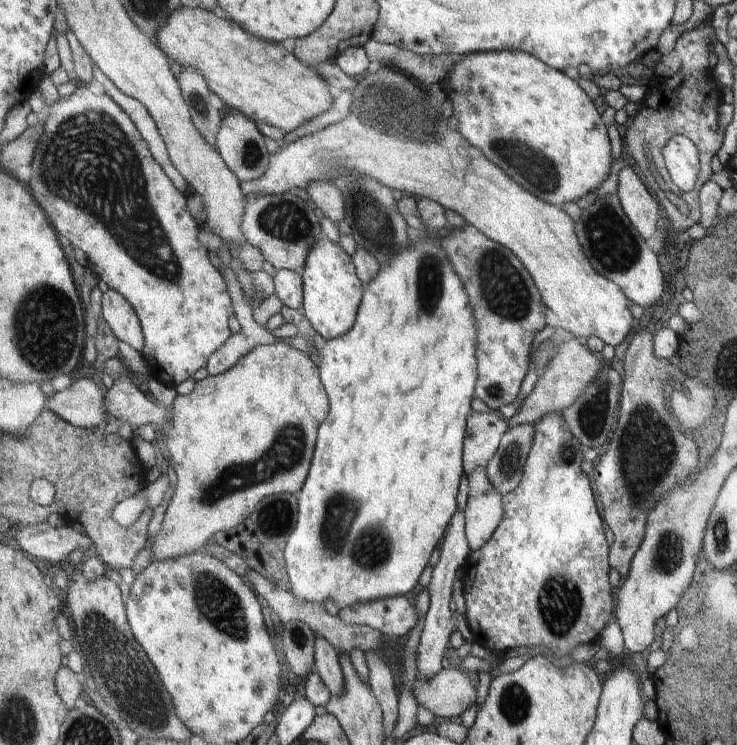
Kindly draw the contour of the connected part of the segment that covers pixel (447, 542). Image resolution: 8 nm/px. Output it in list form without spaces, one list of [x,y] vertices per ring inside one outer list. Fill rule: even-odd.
[[[465,510],[463,512],[457,511],[455,516],[453,516],[442,541],[439,560],[433,568],[432,578],[427,586],[429,610],[424,618],[425,624],[420,636],[417,658],[417,670],[419,670],[419,675],[423,675],[424,677],[432,677],[443,669],[443,656],[447,655],[452,634],[459,626],[468,626],[466,617],[460,611],[454,612],[451,606],[453,584],[458,579],[457,570],[461,570],[468,556],[472,553],[472,548],[466,535],[466,516],[464,512]]]

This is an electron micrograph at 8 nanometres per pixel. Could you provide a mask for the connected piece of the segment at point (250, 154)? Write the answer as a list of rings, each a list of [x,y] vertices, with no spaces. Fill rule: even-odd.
[[[241,112],[229,114],[224,118],[217,135],[216,146],[227,166],[238,176],[240,182],[257,180],[269,168],[271,154],[267,148],[266,136],[257,128],[254,120]]]

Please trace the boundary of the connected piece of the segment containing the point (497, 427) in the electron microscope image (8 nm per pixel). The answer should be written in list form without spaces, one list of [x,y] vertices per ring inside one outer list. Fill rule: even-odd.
[[[491,410],[472,412],[468,418],[468,436],[464,440],[464,472],[468,479],[473,469],[486,467],[507,429],[506,420],[501,420]]]

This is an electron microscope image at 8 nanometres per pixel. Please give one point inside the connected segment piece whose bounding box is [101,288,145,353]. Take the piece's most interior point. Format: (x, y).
(118, 312)

